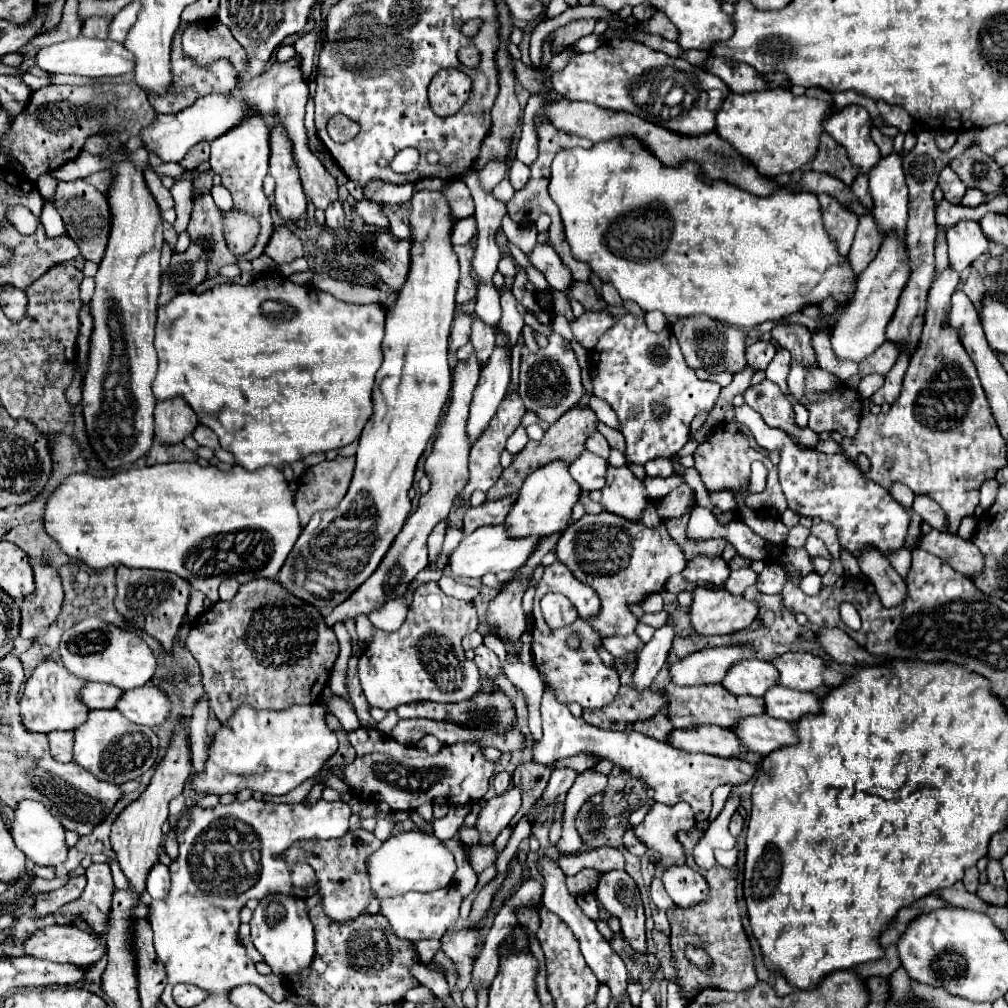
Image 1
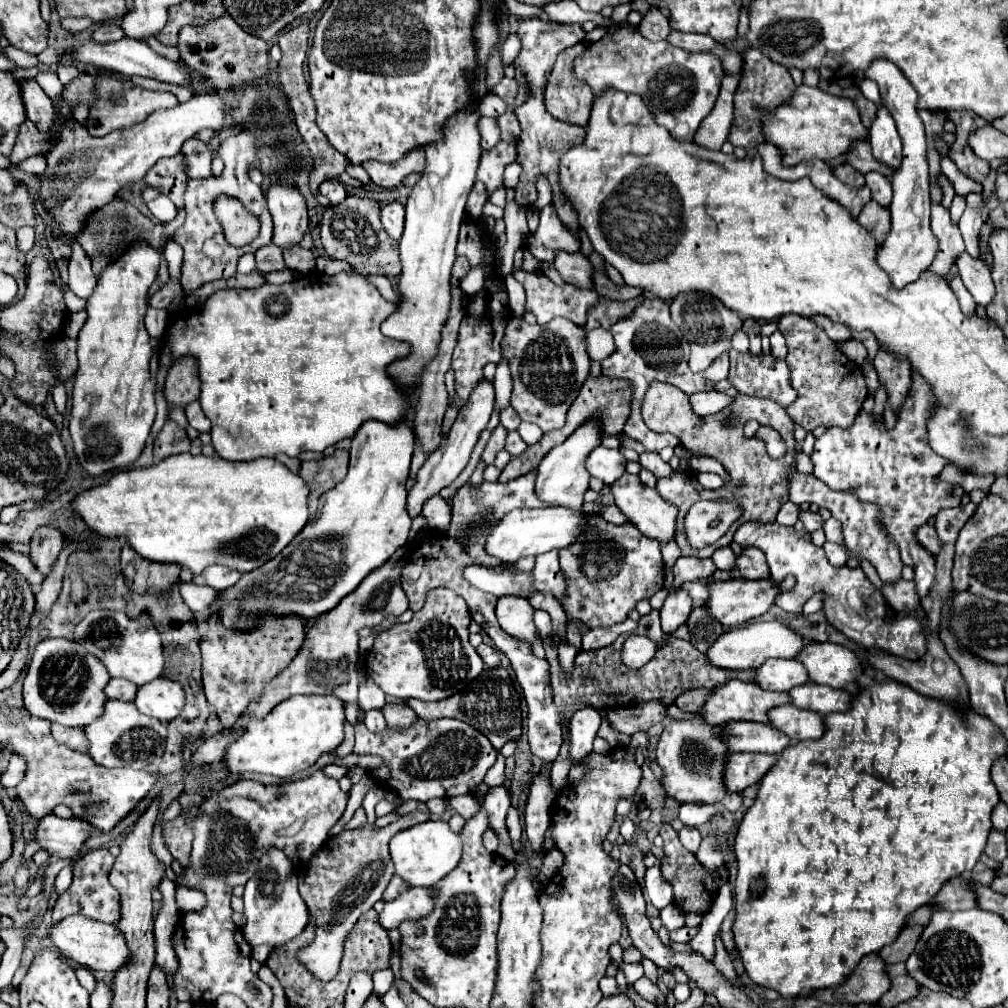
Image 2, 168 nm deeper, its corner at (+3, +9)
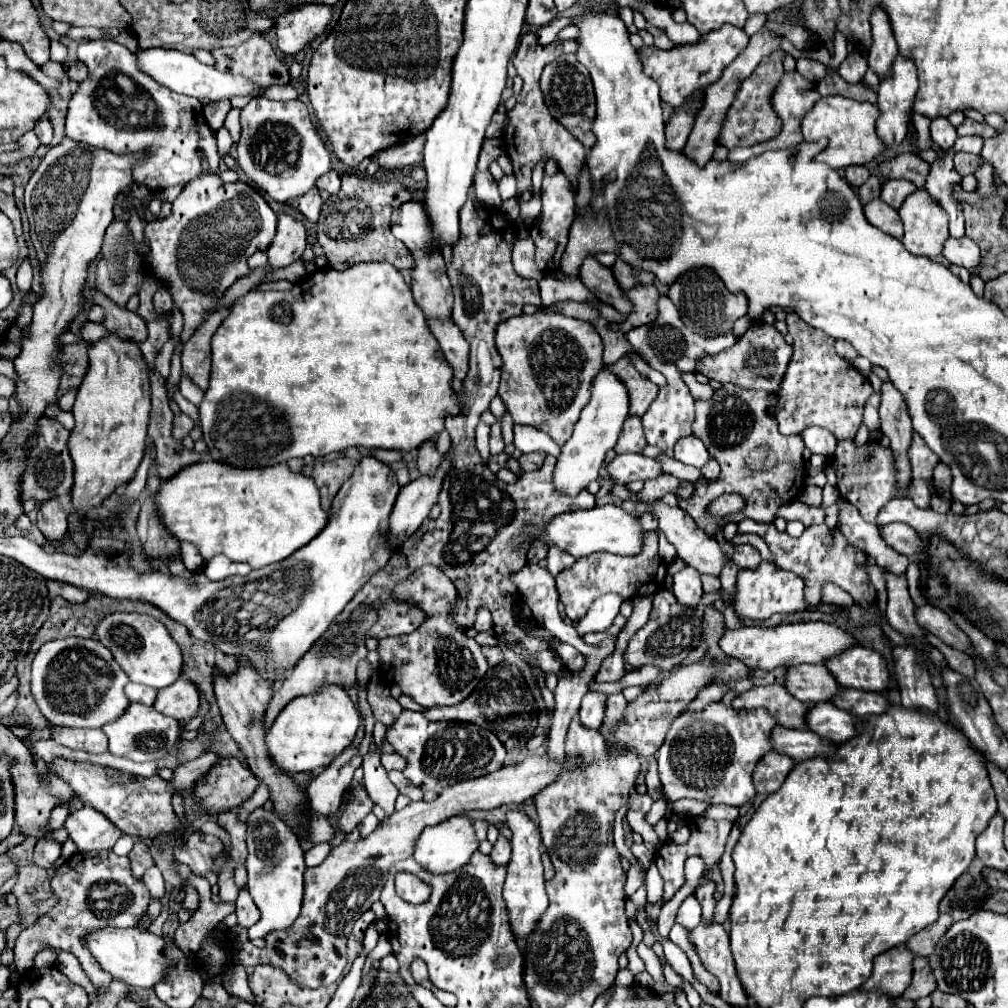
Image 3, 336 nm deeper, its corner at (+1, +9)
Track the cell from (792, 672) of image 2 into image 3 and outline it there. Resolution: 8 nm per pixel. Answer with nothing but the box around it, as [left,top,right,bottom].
[785,665,839,703]

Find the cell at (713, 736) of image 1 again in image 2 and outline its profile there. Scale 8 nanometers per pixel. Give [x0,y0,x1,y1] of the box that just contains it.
[727,721,791,755]

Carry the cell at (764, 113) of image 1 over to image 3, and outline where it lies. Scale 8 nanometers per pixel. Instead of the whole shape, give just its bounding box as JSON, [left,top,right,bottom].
[801,95,883,169]

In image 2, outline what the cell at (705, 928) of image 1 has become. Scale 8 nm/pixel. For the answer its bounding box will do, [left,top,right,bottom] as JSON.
[659,823,717,915]

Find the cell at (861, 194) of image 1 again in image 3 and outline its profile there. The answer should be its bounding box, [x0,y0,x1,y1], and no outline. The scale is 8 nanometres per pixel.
[881,179,917,209]

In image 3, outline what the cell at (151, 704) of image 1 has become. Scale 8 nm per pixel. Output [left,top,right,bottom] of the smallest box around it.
[153,677,199,721]

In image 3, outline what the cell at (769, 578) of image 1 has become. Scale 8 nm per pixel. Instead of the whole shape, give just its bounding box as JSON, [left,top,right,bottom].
[733,545,761,569]

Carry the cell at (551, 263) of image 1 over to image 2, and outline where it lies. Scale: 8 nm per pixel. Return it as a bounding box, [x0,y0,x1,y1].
[555,253,593,289]

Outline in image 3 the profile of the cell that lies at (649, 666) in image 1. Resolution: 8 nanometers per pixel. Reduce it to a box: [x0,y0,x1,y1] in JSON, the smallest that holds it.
[673,567,703,607]

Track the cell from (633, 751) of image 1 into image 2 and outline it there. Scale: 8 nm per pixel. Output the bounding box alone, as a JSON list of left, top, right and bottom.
[725,753,777,791]

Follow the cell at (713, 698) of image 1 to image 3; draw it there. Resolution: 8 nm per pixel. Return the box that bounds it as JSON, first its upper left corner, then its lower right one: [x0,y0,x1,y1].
[731,683,809,729]

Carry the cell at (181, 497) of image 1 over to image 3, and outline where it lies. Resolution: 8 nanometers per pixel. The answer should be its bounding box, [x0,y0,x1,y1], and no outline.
[155,461,327,569]

